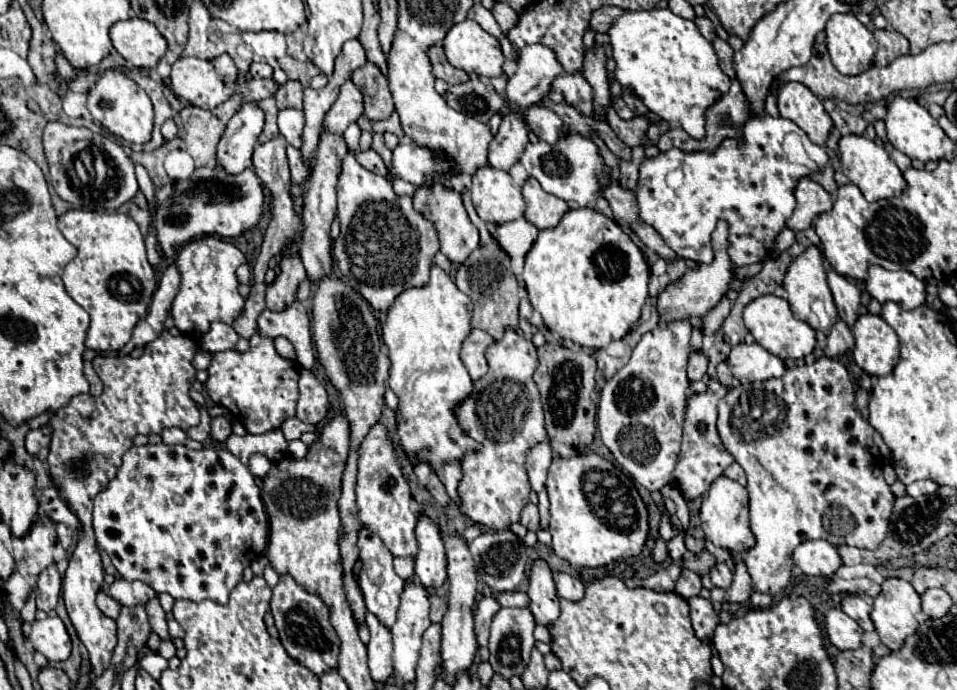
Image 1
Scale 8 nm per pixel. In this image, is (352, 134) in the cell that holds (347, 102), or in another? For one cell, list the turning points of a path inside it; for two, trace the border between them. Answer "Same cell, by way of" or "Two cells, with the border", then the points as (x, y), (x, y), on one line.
Two cells, with the border (343, 135), (344, 131), (348, 128), (348, 125), (350, 123), (357, 122)

